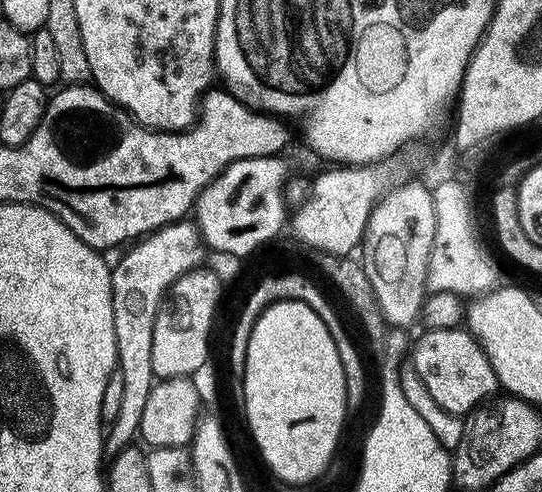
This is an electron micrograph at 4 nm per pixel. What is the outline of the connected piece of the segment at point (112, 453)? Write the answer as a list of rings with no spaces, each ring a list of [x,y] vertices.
[[[180,220],[172,225],[163,226],[136,241],[135,246],[119,263],[111,266],[111,295],[113,296],[113,332],[117,336],[117,372],[121,376],[122,395],[121,408],[115,418],[110,419],[103,439],[103,452],[108,459],[116,458],[121,451],[136,441],[141,416],[145,412],[145,403],[149,400],[149,392],[157,379],[153,372],[153,324],[170,288],[188,270],[197,270],[204,265],[203,250],[205,243],[198,226],[191,220]]]

